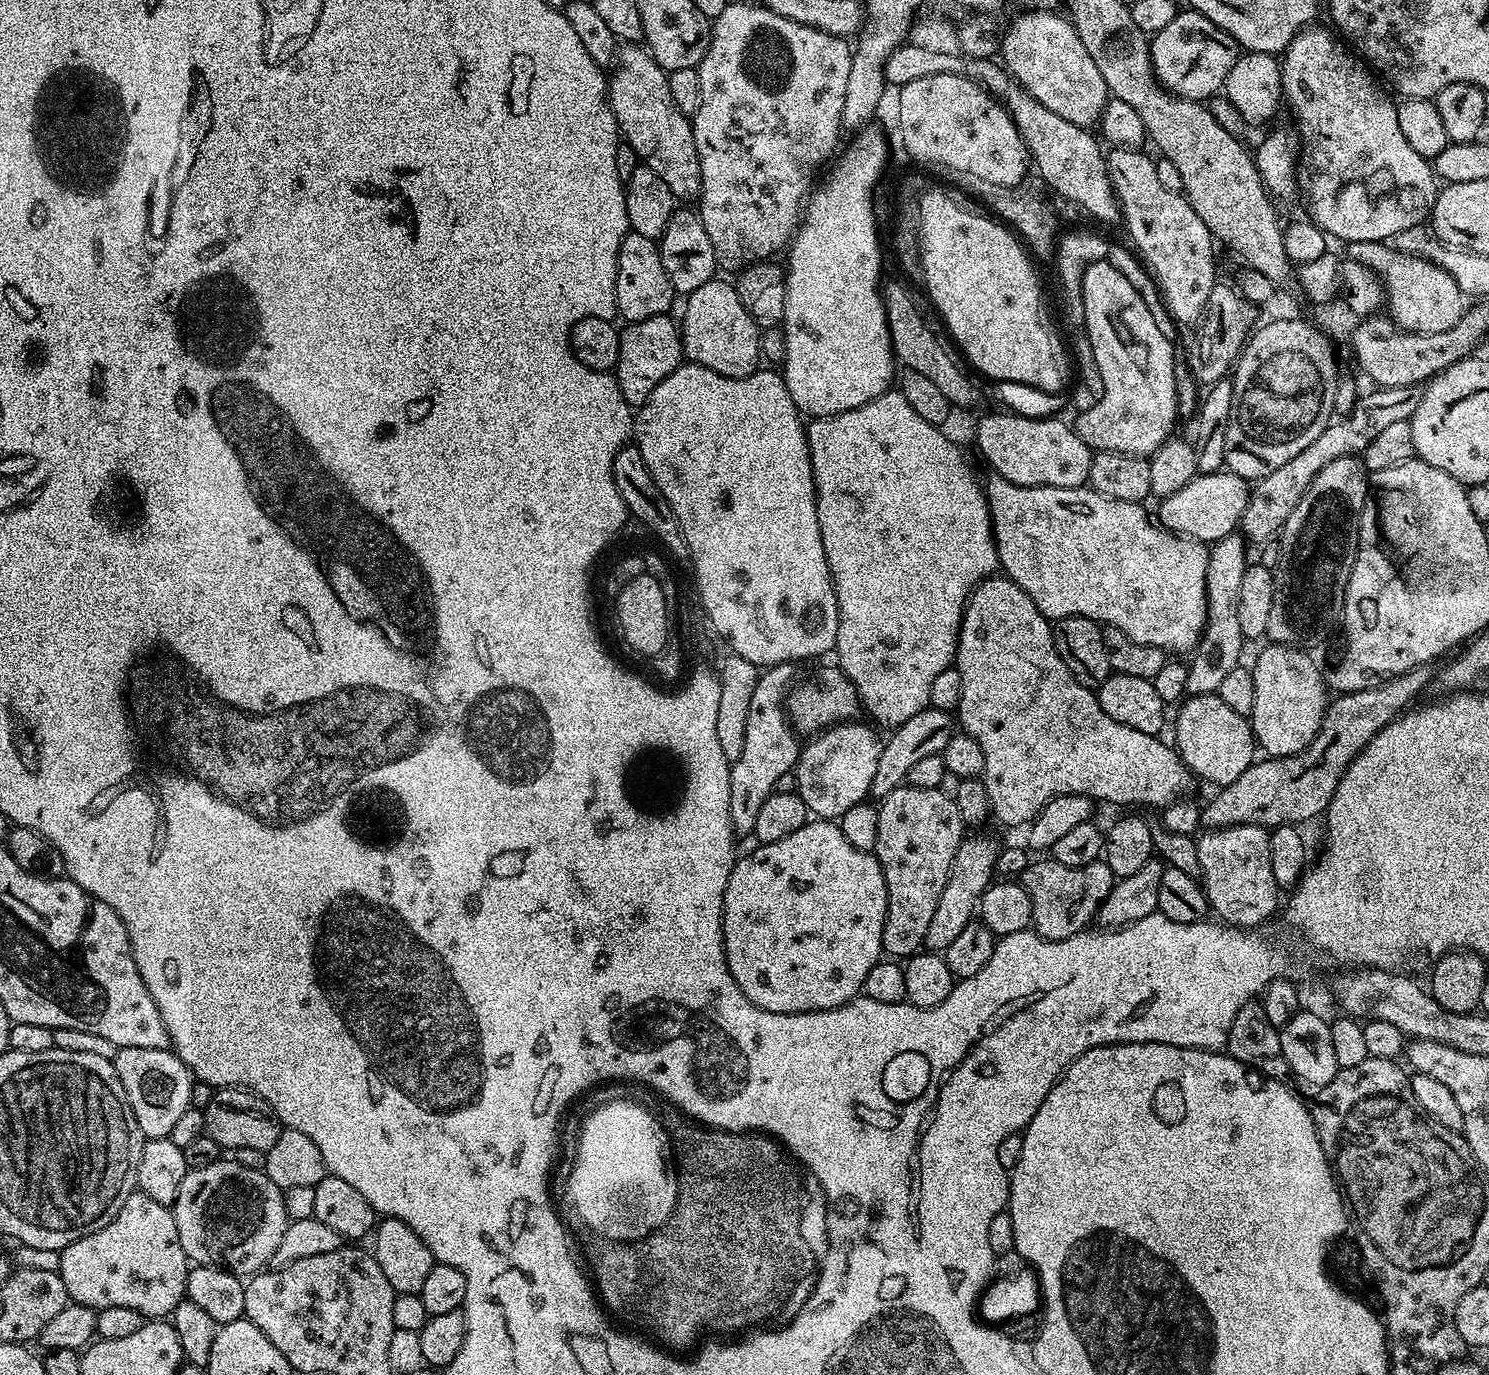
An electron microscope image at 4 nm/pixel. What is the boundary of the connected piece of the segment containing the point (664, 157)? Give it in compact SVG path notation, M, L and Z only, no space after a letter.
M624 44L615 55L611 72L607 77L608 104L612 107L616 125L620 127L623 143L632 147L637 161L643 167L654 170L654 174L658 174L658 178L662 178L662 182L670 186L677 201L688 202L691 196L692 199L699 197L702 186L702 166L698 162L698 146L694 146L692 121L682 114L682 110L678 110L674 98L670 98L668 73L658 66L658 62L647 47L640 44Z

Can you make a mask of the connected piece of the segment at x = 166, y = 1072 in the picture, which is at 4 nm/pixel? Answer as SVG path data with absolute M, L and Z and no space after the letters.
M117 1048L116 1073L126 1090L130 1110L138 1122L144 1137L150 1140L163 1140L171 1137L178 1118L186 1114L192 1103L194 1077L187 1066L180 1061L175 1051L168 1048Z

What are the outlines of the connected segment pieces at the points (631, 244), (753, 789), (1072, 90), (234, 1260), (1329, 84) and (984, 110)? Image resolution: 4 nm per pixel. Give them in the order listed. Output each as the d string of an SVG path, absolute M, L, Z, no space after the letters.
M629 231L628 235L622 238L622 246L618 250L616 310L619 319L624 319L628 324L636 324L646 318L671 313L672 299L677 299L677 296L678 293L672 289L670 274L666 274L666 266L662 266L659 243Z
M776 664L765 668L756 677L754 695L750 698L750 710L746 713L746 738L742 745L742 754L730 764L730 822L737 837L751 837L754 822L762 802L777 791L780 779L791 773L800 757L802 747L798 733L792 727L786 711L788 689L794 683L792 664Z
M1031 9L1025 11L1000 38L1000 58L1012 77L1023 86L1046 110L1054 110L1058 118L1074 122L1074 126L1091 129L1099 125L1104 107L1110 95L1107 84L1094 62L1089 58L1086 47L1076 33L1075 26L1067 15L1059 16L1059 11L1049 9Z
M221 1158L210 1166L189 1168L186 1178L182 1178L178 1198L171 1205L171 1210L176 1215L178 1238L189 1261L197 1265L223 1266L241 1278L251 1277L271 1261L289 1222L281 1188L270 1182L270 1178L261 1169L242 1166L234 1158Z
M1308 26L1297 34L1284 50L1281 59L1285 101L1287 105L1288 103L1290 104L1294 112L1300 130L1301 137L1299 136L1299 139L1302 141L1302 144L1304 140L1306 146L1304 147L1303 144L1300 150L1300 159L1297 167L1297 185L1299 186L1301 195L1303 196L1304 194L1306 208L1309 212L1307 212L1307 215L1313 223L1316 223L1323 229L1325 235L1332 238L1337 236L1338 239L1342 240L1341 242L1359 246L1362 242L1374 242L1375 240L1381 242L1391 241L1398 233L1408 230L1410 227L1419 226L1431 217L1432 207L1436 201L1438 191L1438 177L1433 165L1430 163L1429 157L1418 154L1418 150L1412 149L1410 142L1406 142L1406 137L1402 135L1402 130L1398 127L1397 101L1395 99L1391 100L1384 93L1385 85L1373 75L1369 65L1365 64L1359 55L1353 54L1350 51L1349 45L1343 39L1336 38L1335 33L1330 28L1328 30L1326 28L1316 27Z
M930 74L930 78L918 78L918 82L903 85L901 94L898 133L905 150L914 159L924 164L941 164L952 172L966 170L966 174L975 174L986 178L986 182L1007 188L1025 183L1028 168L1030 172L1028 147L1004 105L991 92L958 74Z

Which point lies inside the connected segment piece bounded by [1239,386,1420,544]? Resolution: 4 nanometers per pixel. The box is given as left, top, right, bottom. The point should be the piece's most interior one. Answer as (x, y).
(1271, 500)

